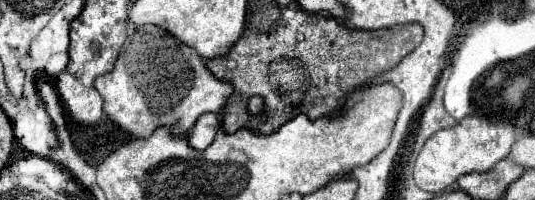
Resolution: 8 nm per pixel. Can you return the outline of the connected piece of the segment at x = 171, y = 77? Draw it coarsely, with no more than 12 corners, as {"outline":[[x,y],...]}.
{"outline":[[153,25],[129,29],[95,79],[103,111],[143,139],[221,111],[231,85]]}

